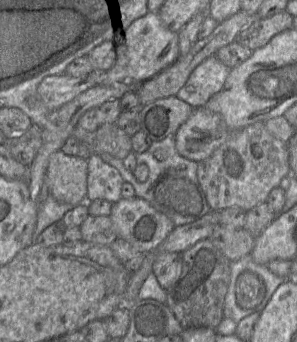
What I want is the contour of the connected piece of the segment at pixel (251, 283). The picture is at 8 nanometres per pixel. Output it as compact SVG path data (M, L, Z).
M244 271L236 280L235 299L237 304L244 309L262 310L261 305L269 290L269 283L266 279L257 274Z

